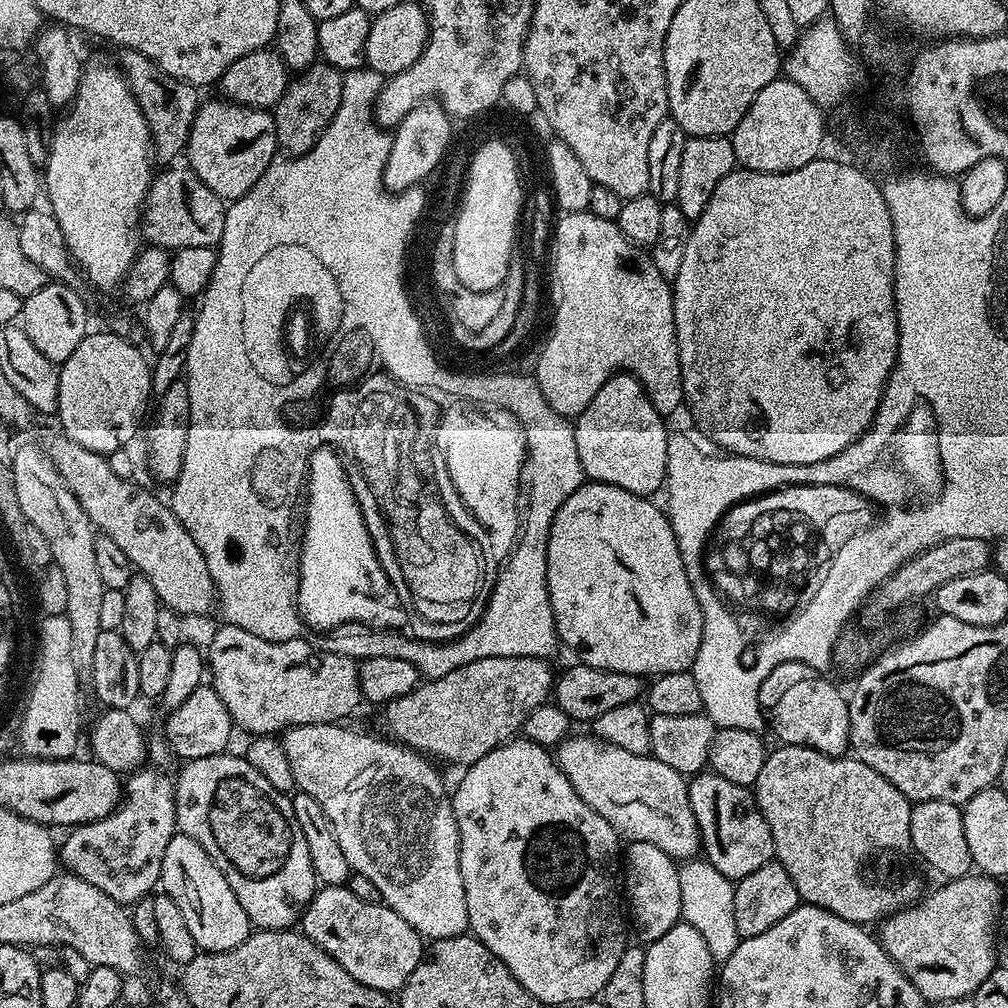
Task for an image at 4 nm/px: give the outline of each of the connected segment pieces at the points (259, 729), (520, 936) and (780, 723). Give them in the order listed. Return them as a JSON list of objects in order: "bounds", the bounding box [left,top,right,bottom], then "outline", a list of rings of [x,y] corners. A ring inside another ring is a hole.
[{"bounds":[206,622,362,737],"outline":[[[224,622],[217,627],[213,641],[206,648],[206,668],[210,673],[211,687],[216,689],[218,698],[222,698],[222,702],[226,702],[226,710],[230,710],[230,718],[233,725],[237,729],[240,728],[244,732],[252,732],[253,737],[270,736],[273,734],[283,733],[290,728],[298,726],[314,726],[315,724],[339,724],[347,721],[347,716],[355,710],[359,704],[362,704],[360,694],[360,666],[351,656],[343,656],[342,654],[334,654],[330,650],[322,650],[309,646],[304,639],[298,640],[267,640],[266,638],[258,638],[258,634],[250,634],[250,630],[242,630],[238,626]]]},{"bounds":[451,738,629,1006],"outline":[[[513,738],[499,744],[486,758],[478,758],[478,762],[467,765],[463,769],[464,777],[460,780],[456,792],[451,793],[454,818],[458,822],[460,835],[460,865],[462,866],[462,886],[466,890],[466,910],[468,911],[468,926],[471,935],[481,940],[518,978],[518,982],[534,998],[546,1002],[549,1006],[556,1004],[580,1005],[584,1000],[595,1000],[603,993],[606,982],[610,982],[610,974],[614,974],[614,966],[618,966],[618,958],[622,958],[624,949],[629,947],[628,932],[624,929],[626,912],[620,909],[622,892],[618,887],[618,865],[622,860],[622,840],[618,833],[570,786],[566,774],[556,763],[555,755],[549,749],[543,748],[538,742]]]},{"bounds":[770,674,850,756],"outline":[[[804,674],[801,680],[796,680],[780,697],[776,700],[776,705],[770,712],[770,728],[776,731],[777,741],[780,744],[797,744],[818,750],[827,756],[843,756],[850,748],[850,710],[848,709],[848,700],[831,684],[824,680],[820,674]]]}]

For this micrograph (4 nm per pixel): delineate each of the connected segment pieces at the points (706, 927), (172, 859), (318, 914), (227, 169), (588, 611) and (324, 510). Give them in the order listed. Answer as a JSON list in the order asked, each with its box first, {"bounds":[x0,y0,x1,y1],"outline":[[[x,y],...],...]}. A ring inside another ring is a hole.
[{"bounds":[678,858,741,962],"outline":[[[693,858],[679,865],[678,890],[680,891],[680,914],[683,923],[689,924],[702,934],[707,949],[716,962],[723,962],[734,954],[741,942],[738,926],[734,926],[734,890],[735,883],[714,870],[710,861]]]},{"bounds":[159,834,250,952],"outline":[[[183,834],[170,838],[170,846],[166,846],[166,855],[162,857],[159,887],[163,895],[178,902],[178,910],[182,910],[186,926],[200,952],[225,952],[250,935],[248,915],[246,910],[242,910],[242,902],[234,898],[234,890],[230,890],[226,874],[214,866],[210,854],[206,854],[194,838]]]},{"bounds":[302,886,426,994],"outline":[[[347,886],[321,887],[304,909],[302,931],[326,950],[350,978],[358,978],[362,986],[374,986],[374,990],[389,994],[399,993],[408,983],[426,951],[425,937],[416,932],[402,914],[383,902],[375,904],[354,898]]]},{"bounds":[186,99,277,202],"outline":[[[205,99],[196,112],[194,124],[190,126],[186,164],[214,194],[231,202],[246,195],[277,159],[276,127],[271,111],[215,99]]]},{"bounds":[546,482,704,678],"outline":[[[585,482],[580,488],[566,498],[554,514],[554,522],[550,526],[550,538],[546,546],[546,582],[550,594],[550,606],[554,610],[556,634],[561,645],[564,644],[572,652],[577,652],[579,663],[589,664],[602,670],[614,670],[618,674],[634,674],[645,678],[655,678],[662,674],[678,674],[691,669],[698,654],[698,646],[702,642],[704,619],[698,606],[698,598],[694,598],[694,586],[690,586],[690,578],[686,578],[686,566],[682,566],[682,554],[678,554],[678,538],[674,538],[674,530],[668,521],[668,513],[663,507],[655,504],[655,499],[630,494],[630,490],[622,490],[618,486]]]},{"bounds":[300,448,404,630],"outline":[[[334,448],[316,452],[316,460],[312,460],[312,528],[308,528],[304,596],[300,596],[300,600],[304,600],[304,612],[308,612],[308,620],[312,620],[312,624],[332,624],[339,630],[345,626],[387,630],[392,624],[400,624],[400,620],[404,620],[404,612],[400,612],[396,596],[388,592],[388,584],[384,584],[384,576],[380,576],[376,560],[372,560],[368,536],[364,536],[364,528],[360,528],[360,512],[356,512],[356,504],[352,504],[352,492],[348,492],[348,484],[344,484],[344,472],[340,472],[340,464],[336,464]]]}]

